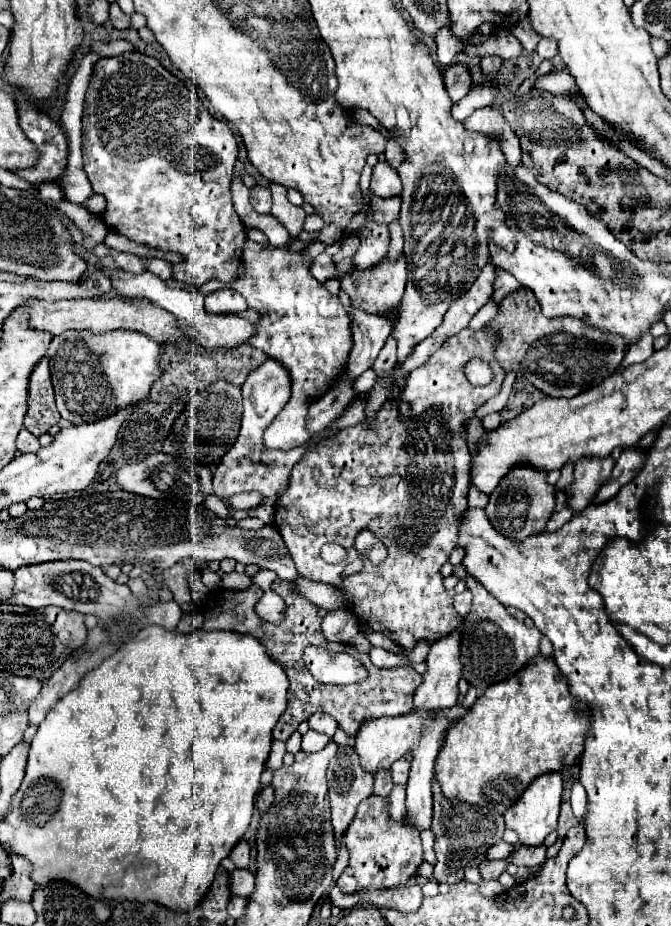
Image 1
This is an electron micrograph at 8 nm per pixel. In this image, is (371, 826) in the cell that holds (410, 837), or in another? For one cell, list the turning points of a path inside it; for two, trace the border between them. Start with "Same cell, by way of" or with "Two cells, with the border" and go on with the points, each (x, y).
Same cell, by way of (394, 838)

